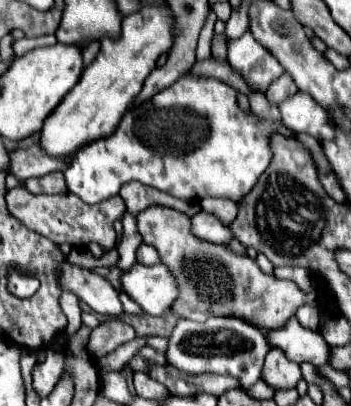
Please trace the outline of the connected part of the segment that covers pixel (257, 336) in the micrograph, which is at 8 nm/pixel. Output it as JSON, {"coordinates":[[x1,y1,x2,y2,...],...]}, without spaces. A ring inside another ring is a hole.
{"coordinates":[[210,317,202,323,182,319,178,321,170,337,166,359,168,359,168,365,178,367,180,371,186,371,186,373,226,373,238,379,242,389,250,389,262,377,262,365,268,351,270,351,270,345,268,345,268,339,262,335,262,331,256,325,250,325,248,321,242,321,238,317],[228,337,238,337,242,341,242,347,212,349,212,351,206,349,208,345,222,343,222,339,228,339]]}

